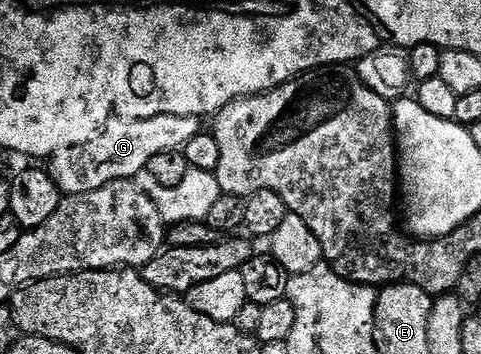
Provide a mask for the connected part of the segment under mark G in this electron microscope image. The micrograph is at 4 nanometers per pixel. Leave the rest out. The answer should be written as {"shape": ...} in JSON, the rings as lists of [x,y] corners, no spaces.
{"shape":[[[172,114],[152,118],[115,118],[93,140],[73,148],[61,148],[61,152],[52,154],[49,159],[51,179],[64,195],[93,192],[110,182],[134,179],[135,174],[147,169],[149,160],[153,160],[157,152],[182,150],[193,136],[200,134],[199,125],[200,119],[194,116]]]}

